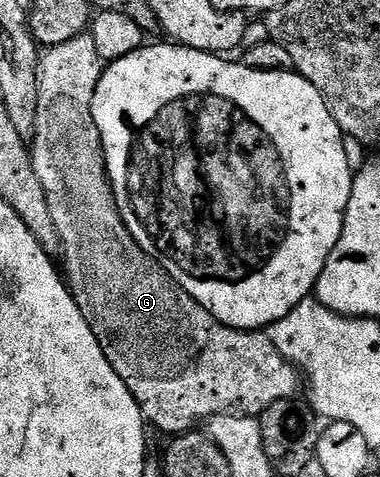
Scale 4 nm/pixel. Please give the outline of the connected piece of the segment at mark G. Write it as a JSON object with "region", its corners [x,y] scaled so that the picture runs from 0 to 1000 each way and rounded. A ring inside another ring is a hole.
{"region":[[[226,67],[197,75],[197,84],[176,84],[176,92],[126,99],[108,117],[108,149],[103,151],[103,243],[97,245],[97,277],[82,294],[82,317],[92,367],[103,373],[113,396],[124,407],[124,428],[132,430],[134,455],[145,465],[145,478],[153,482],[158,499],[158,522],[171,524],[168,568],[176,572],[176,589],[192,610],[195,625],[218,635],[232,665],[245,677],[245,692],[255,698],[261,721],[271,738],[287,748],[287,761],[313,780],[324,805],[361,832],[363,847],[379,864],[384,878],[403,885],[442,914],[474,914],[489,906],[505,904],[532,885],[547,887],[571,874],[574,868],[608,868],[632,864],[647,872],[682,872],[713,847],[734,839],[758,834],[779,836],[784,832],[782,816],[795,816],[797,792],[771,761],[758,759],[713,721],[705,698],[668,696],[663,692],[611,692],[605,683],[587,681],[545,646],[534,646],[447,579],[434,564],[345,495],[345,486],[329,468],[329,449],[313,436],[308,426],[308,400],[297,394],[297,384],[287,377],[287,354],[276,342],[276,312],[266,279],[255,266],[255,254],[245,241],[245,220],[250,218],[250,193],[261,184],[266,155],[276,149],[279,132],[268,130],[261,117],[261,101],[250,92],[242,69]]]}

